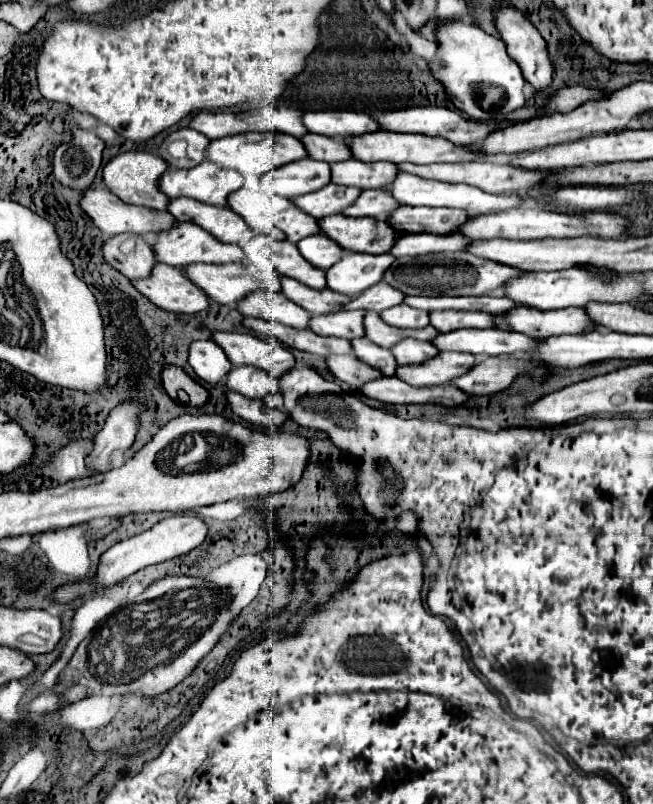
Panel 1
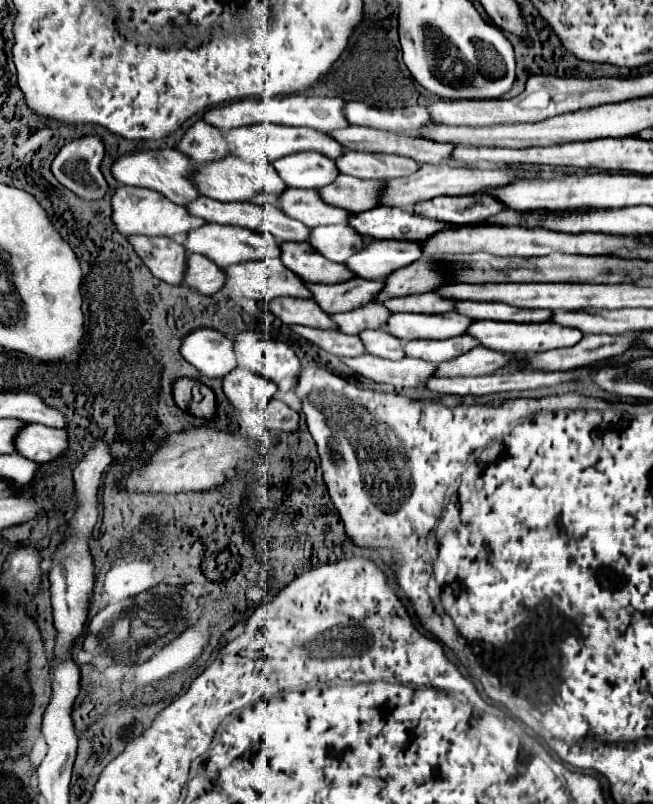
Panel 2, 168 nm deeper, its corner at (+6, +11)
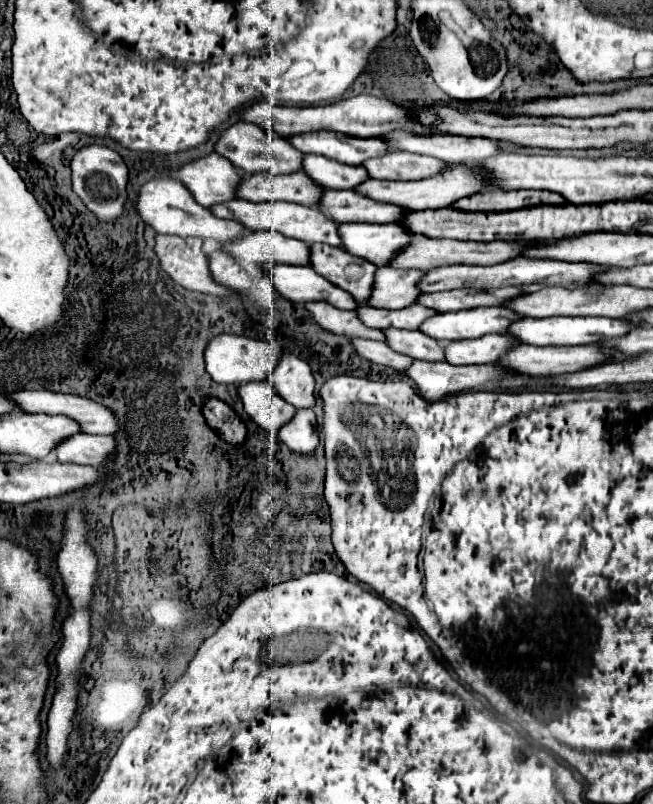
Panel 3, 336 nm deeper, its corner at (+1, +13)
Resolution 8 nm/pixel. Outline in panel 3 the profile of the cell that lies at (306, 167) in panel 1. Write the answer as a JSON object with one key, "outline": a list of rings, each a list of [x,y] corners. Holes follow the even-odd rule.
{"outline":[[[306,155],[302,171],[324,189],[352,189],[368,179],[368,173],[362,167],[338,163],[324,155]]]}

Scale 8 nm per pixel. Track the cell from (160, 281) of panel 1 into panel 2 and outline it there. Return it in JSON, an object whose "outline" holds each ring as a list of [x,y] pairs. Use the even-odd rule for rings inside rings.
{"outline":[[[189,255],[189,269],[183,285],[197,289],[199,293],[213,295],[225,285],[225,273],[205,255]]]}

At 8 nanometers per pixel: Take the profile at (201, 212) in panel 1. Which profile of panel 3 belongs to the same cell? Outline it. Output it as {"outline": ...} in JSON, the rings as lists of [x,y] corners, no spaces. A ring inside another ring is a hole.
{"outline":[[[232,199],[230,203],[216,203],[210,207],[210,211],[220,217],[220,219],[232,219],[242,223],[248,231],[260,231],[260,229],[270,229],[276,233],[282,233],[292,239],[300,239],[304,243],[328,243],[334,247],[340,247],[340,237],[338,237],[338,225],[322,215],[316,207],[306,207],[298,203],[288,203],[288,201],[268,201],[268,203],[252,203],[252,201],[242,201],[242,199]]]}

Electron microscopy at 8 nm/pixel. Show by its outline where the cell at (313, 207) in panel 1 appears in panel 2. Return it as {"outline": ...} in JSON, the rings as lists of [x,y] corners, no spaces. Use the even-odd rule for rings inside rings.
{"outline":[[[339,175],[333,185],[327,185],[325,189],[319,189],[323,201],[329,205],[363,213],[369,209],[379,207],[379,197],[385,191],[385,181],[361,181],[357,177]]]}

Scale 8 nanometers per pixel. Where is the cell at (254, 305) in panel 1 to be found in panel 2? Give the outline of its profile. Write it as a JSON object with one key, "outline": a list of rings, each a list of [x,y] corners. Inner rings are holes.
{"outline":[[[283,297],[269,303],[269,309],[287,325],[305,325],[315,329],[337,329],[337,323],[325,313],[313,299],[297,301],[295,297]]]}

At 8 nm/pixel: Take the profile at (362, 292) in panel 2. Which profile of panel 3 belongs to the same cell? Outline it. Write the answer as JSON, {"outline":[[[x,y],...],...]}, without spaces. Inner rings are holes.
{"outline":[[[378,267],[374,273],[374,285],[372,285],[372,293],[368,299],[370,307],[378,307],[378,309],[400,309],[400,307],[408,307],[412,303],[416,303],[418,297],[418,289],[416,283],[420,281],[422,271],[418,269],[390,269],[390,267]]]}

